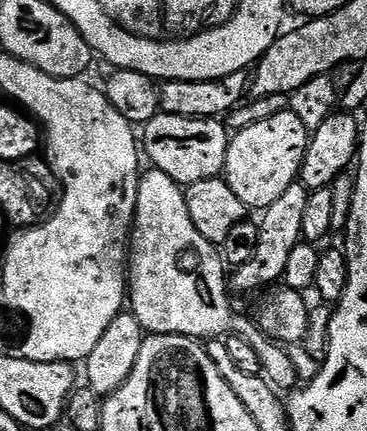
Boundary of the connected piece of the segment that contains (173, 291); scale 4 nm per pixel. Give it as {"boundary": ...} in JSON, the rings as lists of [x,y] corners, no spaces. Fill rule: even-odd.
{"boundary":[[[152,167],[144,170],[140,174],[135,221],[129,240],[129,307],[144,332],[210,341],[236,330],[239,319],[233,316],[229,279],[225,273],[227,267],[220,250],[206,241],[193,225],[184,188],[167,173]]]}

